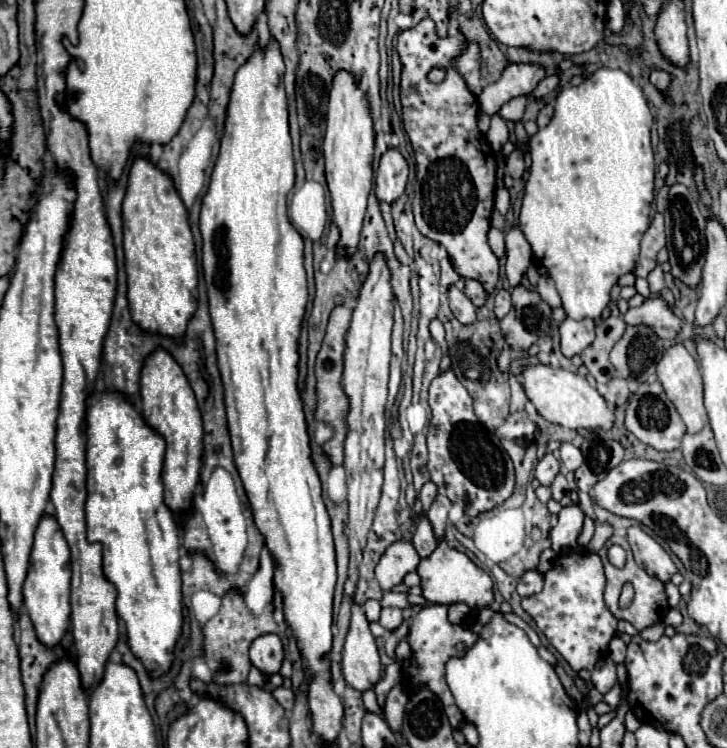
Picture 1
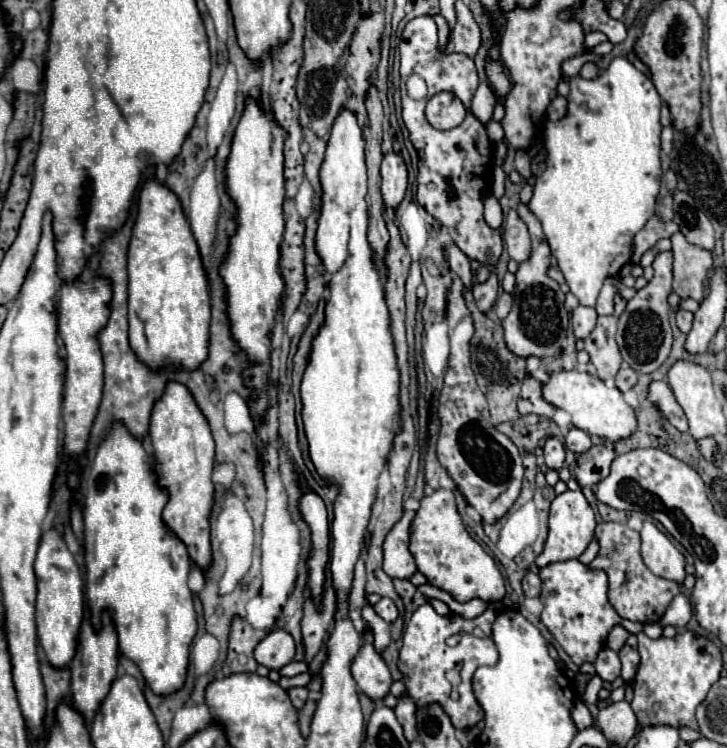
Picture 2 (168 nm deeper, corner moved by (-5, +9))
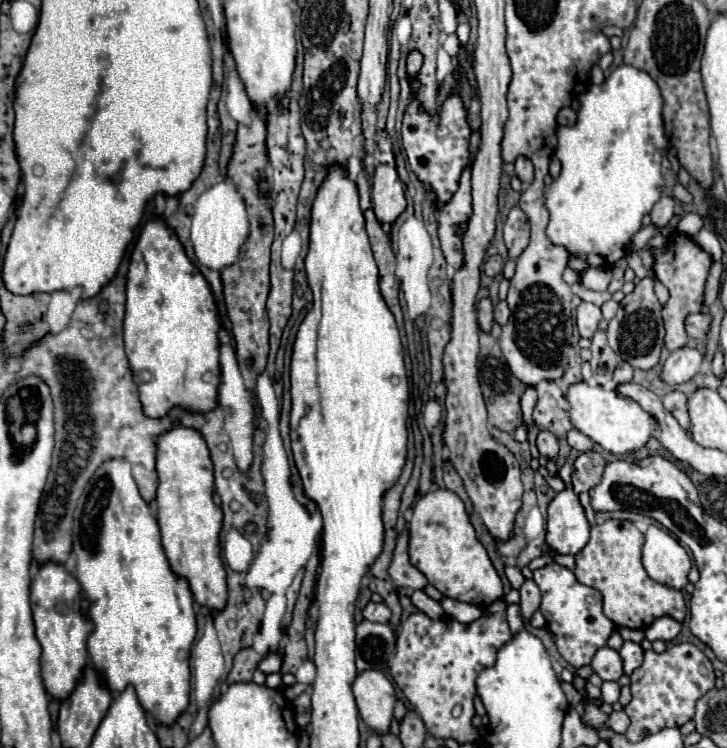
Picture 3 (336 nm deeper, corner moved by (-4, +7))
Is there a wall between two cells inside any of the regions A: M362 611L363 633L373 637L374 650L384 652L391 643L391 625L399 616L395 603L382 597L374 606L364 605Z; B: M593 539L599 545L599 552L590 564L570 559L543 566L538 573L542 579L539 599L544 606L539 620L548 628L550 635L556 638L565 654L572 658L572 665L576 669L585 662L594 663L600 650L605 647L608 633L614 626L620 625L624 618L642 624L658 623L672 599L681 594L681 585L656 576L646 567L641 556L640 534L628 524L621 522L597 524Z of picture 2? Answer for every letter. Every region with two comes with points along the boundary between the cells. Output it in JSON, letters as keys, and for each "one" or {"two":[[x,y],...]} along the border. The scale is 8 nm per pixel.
{"A":{"two":[[372,606],[384,620],[391,624]]},"B":{"two":[[586,565],[591,569],[600,569],[607,576],[607,599],[611,607],[623,618]]}}

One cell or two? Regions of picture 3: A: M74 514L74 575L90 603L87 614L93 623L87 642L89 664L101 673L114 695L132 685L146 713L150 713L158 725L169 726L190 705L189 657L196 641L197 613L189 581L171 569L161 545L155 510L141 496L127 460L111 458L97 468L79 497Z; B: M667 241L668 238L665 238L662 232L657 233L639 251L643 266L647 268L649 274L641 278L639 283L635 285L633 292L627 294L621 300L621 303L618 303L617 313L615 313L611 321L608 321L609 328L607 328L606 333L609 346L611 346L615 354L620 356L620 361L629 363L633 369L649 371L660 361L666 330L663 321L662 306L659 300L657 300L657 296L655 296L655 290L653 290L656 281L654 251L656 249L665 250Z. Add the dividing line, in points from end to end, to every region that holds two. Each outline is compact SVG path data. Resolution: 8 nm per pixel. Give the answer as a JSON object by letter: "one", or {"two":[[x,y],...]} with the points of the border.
{"A":"one","B":"one"}

